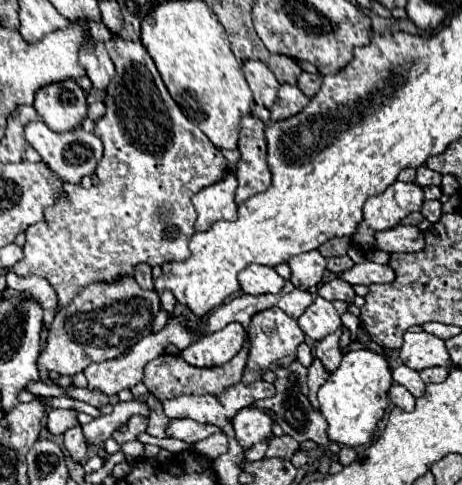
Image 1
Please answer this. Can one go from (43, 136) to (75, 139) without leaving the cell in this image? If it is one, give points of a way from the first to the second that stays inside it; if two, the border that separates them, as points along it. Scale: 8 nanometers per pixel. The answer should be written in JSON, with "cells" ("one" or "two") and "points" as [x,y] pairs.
{"cells":"one","points":[[59,141]]}

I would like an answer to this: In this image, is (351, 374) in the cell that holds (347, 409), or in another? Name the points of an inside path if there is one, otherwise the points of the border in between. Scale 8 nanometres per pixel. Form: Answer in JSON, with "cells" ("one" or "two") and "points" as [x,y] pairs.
{"cells":"one","points":[[341,390]]}

